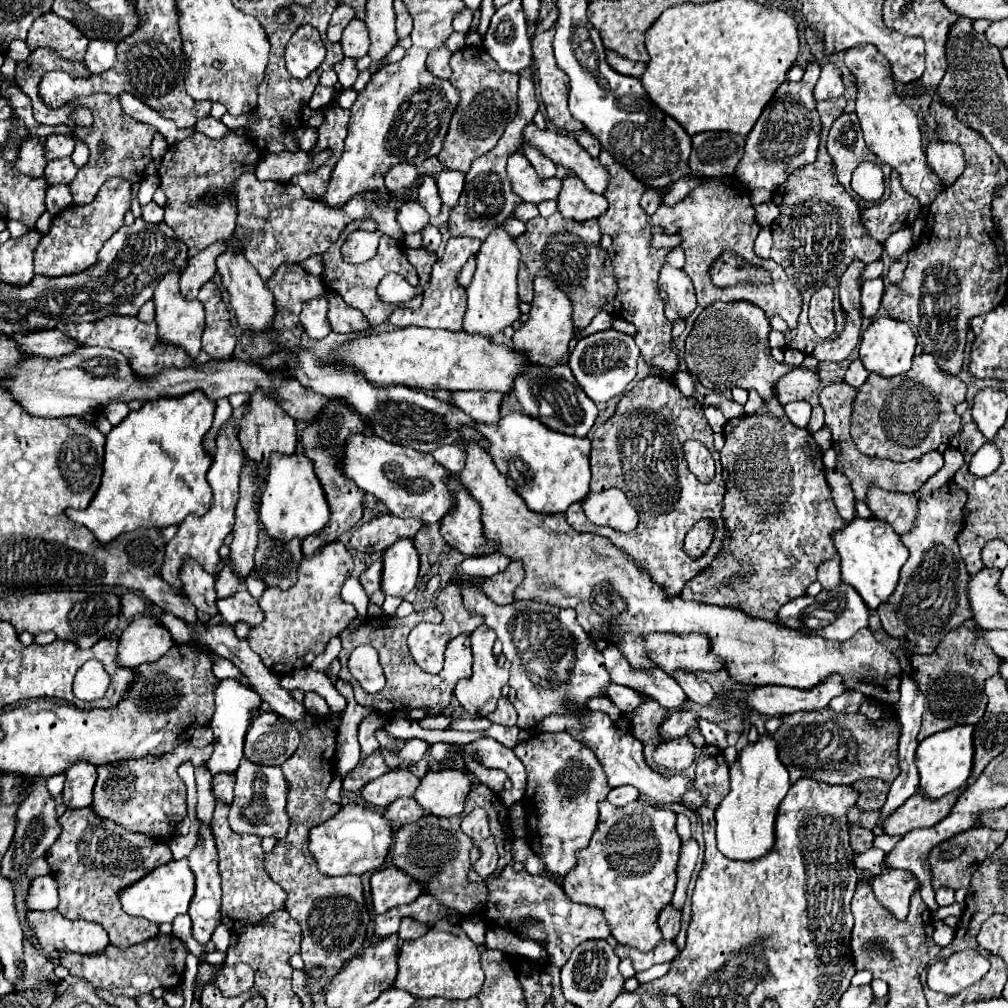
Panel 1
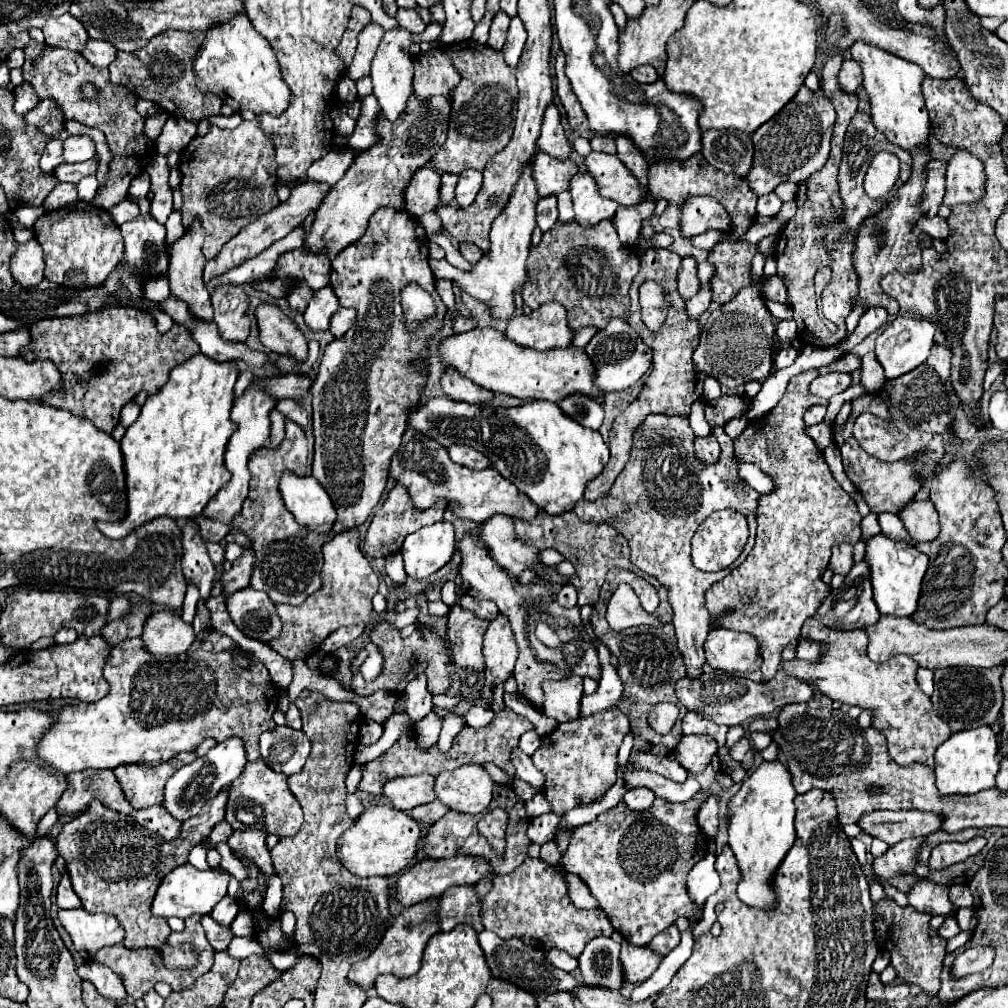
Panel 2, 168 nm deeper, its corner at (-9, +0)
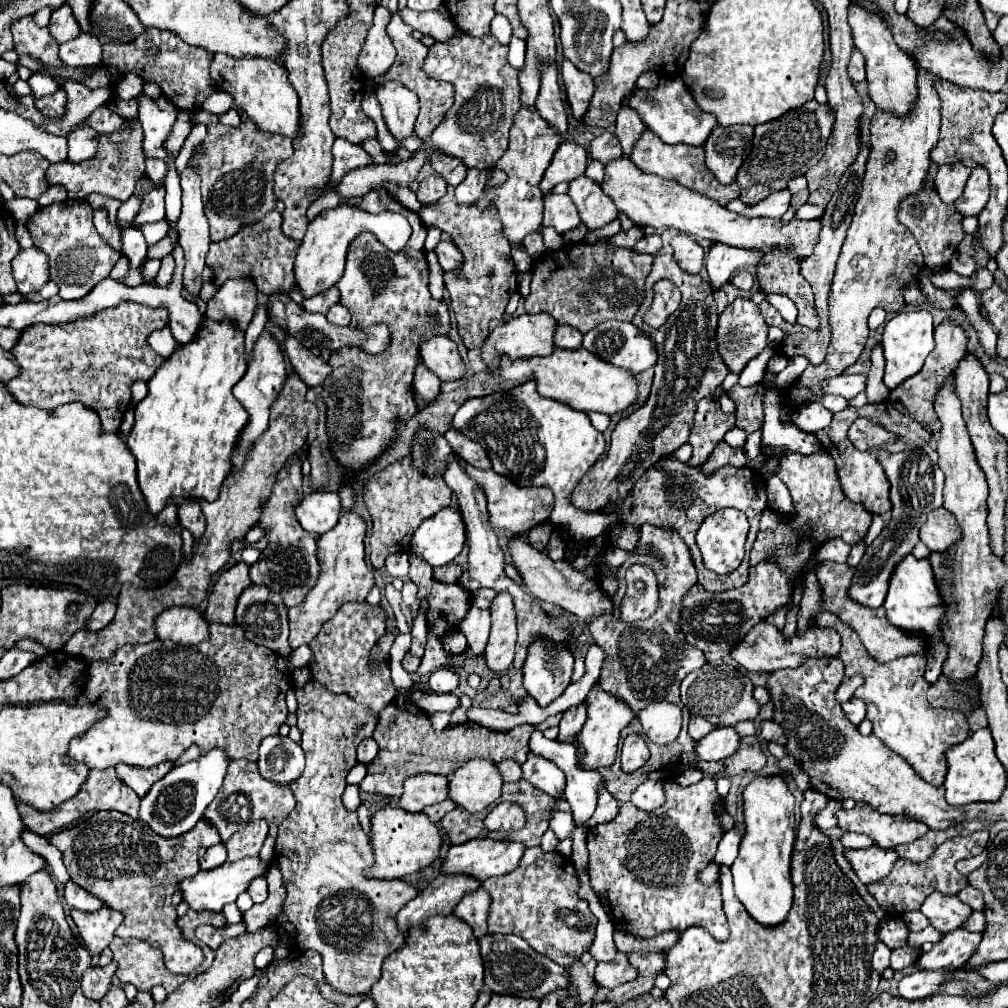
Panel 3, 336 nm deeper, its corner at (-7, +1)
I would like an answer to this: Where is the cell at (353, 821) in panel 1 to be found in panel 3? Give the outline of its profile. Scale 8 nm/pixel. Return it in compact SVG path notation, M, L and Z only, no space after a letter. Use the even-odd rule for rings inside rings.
M381 808L371 818L371 848L375 854L375 862L371 868L365 870L369 878L403 878L413 874L427 864L431 864L441 846L441 834L437 826L423 814L423 812L405 812L401 808Z

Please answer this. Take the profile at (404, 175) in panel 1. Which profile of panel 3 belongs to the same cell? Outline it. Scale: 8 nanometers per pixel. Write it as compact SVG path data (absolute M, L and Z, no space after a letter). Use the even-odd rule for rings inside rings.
M427 176L423 182L419 182L419 190L417 190L417 198L421 204L431 204L437 202L445 196L447 192L447 182L439 176Z

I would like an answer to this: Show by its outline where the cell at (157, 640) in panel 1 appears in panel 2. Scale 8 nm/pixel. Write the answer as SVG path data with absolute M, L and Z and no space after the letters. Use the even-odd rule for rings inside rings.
M155 611L143 629L143 643L155 655L177 655L187 651L195 641L193 625L185 623L177 611Z

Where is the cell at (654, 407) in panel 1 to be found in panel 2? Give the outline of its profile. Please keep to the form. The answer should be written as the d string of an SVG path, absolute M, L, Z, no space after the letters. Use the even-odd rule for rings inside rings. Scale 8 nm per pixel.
M649 415L649 419L637 427L633 439L631 459L625 471L617 477L611 491L595 501L579 499L575 503L575 513L581 521L609 523L615 527L631 547L631 561L643 571L659 579L669 591L669 603L673 607L673 625L677 633L677 645L683 653L689 675L701 675L705 663L703 643L707 639L709 611L705 607L707 589L725 577L719 573L703 573L691 563L691 537L707 515L717 509L737 509L749 521L749 541L745 551L735 561L737 565L747 557L755 541L755 511L759 493L751 489L737 473L737 461L731 437L723 427L713 429L721 445L721 457L713 465L703 465L693 455L693 435L687 419L677 415Z

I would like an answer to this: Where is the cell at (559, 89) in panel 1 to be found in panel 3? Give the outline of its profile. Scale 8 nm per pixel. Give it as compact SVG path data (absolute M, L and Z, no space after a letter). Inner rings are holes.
M563 60L561 76L563 76L563 84L565 84L567 100L571 104L573 118L577 122L583 122L583 116L593 98L593 78L589 74L579 72L569 60Z

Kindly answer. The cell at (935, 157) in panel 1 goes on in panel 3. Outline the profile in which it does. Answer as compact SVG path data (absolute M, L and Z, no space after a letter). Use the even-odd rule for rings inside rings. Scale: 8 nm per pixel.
M977 166L971 170L965 190L955 202L955 208L963 216L977 216L985 208L987 200L989 200L989 174L983 166Z

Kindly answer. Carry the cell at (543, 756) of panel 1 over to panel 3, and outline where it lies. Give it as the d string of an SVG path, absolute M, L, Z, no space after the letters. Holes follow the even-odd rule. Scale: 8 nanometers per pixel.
M595 684L591 688L591 692L587 694L587 704L589 704L589 712L587 712L587 722L579 732L579 738L575 738L575 746L583 748L583 756L579 758L581 768L609 768L615 762L615 754L617 754L617 744L619 744L619 736L621 730L635 718L635 714L629 710L629 706L625 706L625 702L621 702L619 698L603 692L599 688L599 684Z

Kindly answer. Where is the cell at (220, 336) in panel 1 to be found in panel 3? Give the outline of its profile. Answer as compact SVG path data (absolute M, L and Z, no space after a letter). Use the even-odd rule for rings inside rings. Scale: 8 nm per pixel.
M249 278L227 280L207 302L205 316L211 320L229 320L237 330L247 330L257 306L257 290Z

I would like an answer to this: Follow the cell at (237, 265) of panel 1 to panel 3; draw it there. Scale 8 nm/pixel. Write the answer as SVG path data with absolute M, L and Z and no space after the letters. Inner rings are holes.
M295 336L285 338L283 342L285 346L285 354L289 358L289 364L293 366L293 372L307 384L307 386L317 386L323 384L323 380L327 378L327 374L331 372L331 368L327 366L325 360L321 360L319 356L311 354L309 348L305 348Z

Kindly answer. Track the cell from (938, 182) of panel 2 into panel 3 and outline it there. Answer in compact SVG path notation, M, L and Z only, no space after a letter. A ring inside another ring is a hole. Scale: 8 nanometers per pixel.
M961 162L939 166L937 178L935 178L935 190L937 190L939 198L941 198L945 204L955 202L955 200L961 196L963 186L965 186L969 174L971 174L971 168L967 168L967 166L961 164Z

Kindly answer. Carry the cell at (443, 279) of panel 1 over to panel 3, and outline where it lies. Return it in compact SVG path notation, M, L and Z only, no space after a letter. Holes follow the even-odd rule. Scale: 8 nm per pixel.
M441 240L435 248L435 254L444 271L456 270L463 264L463 254L459 254L459 248L453 242Z

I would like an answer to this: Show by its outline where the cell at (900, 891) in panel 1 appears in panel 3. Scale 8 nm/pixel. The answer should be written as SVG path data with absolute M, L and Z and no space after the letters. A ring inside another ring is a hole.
M935 890L923 900L921 912L931 920L933 928L937 928L939 932L951 932L967 920L971 908L963 904L957 896L943 896Z

